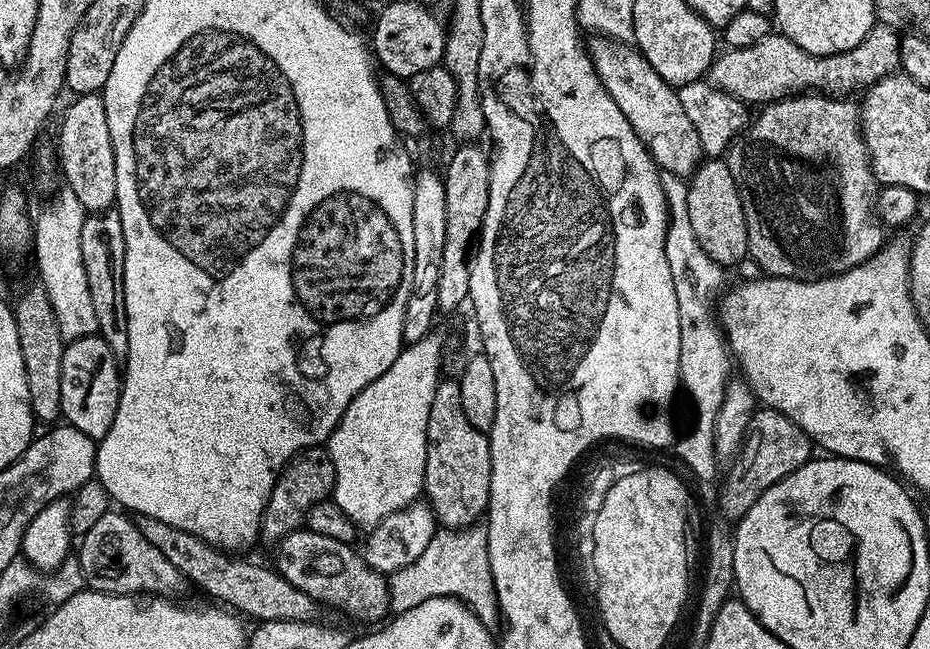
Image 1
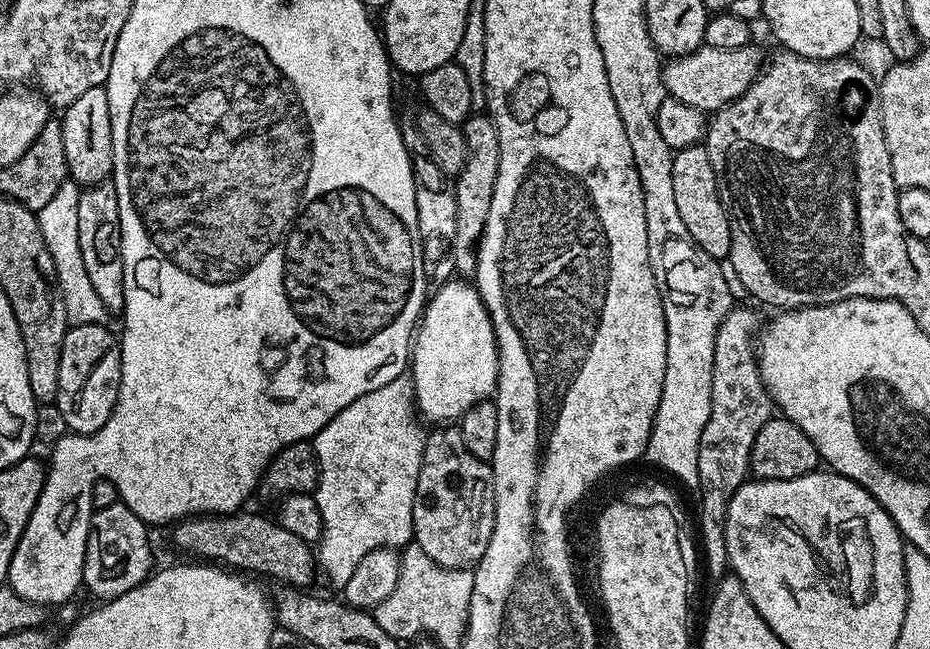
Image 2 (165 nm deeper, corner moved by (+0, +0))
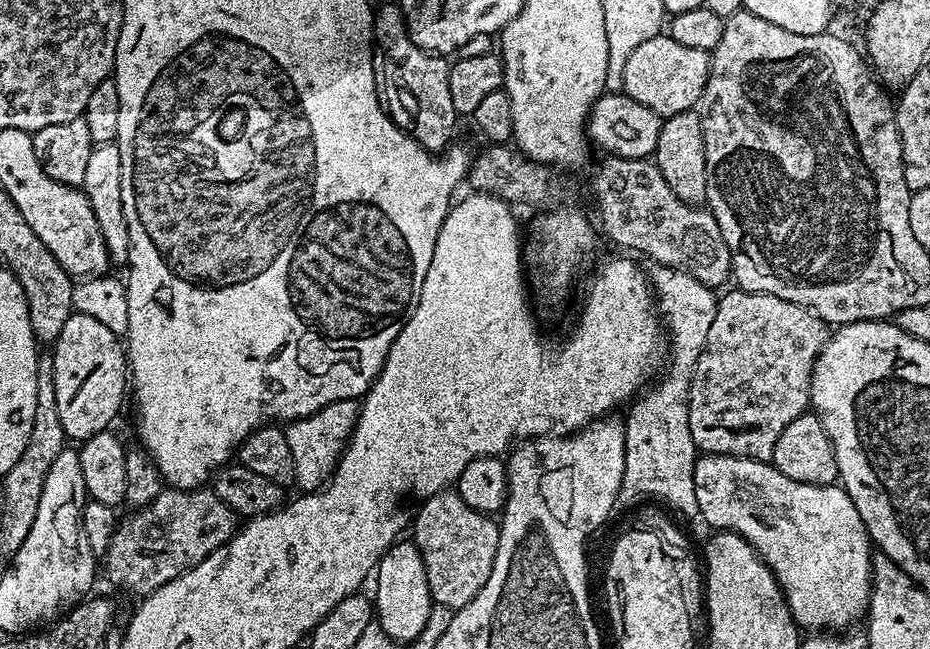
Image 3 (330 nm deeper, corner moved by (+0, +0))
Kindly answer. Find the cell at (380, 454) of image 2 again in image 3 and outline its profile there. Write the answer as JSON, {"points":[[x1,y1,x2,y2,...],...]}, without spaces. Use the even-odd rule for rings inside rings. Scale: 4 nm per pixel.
{"points":[[339,400,333,404,327,404,314,414,305,416,303,420,287,425,286,431,296,467,297,485,320,486,331,477,341,453,352,438,352,432,356,429,356,420,359,417,360,404,356,400]]}

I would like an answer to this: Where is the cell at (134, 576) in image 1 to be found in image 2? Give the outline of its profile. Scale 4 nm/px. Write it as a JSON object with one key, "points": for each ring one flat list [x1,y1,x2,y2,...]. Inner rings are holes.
{"points":[[117,502,105,508,95,509,88,531,83,587,89,588,94,595,101,596,99,599,104,602,143,584,150,575,149,569,153,567,152,548,148,545,149,525,140,521,141,513,135,507,127,508,123,503]]}

